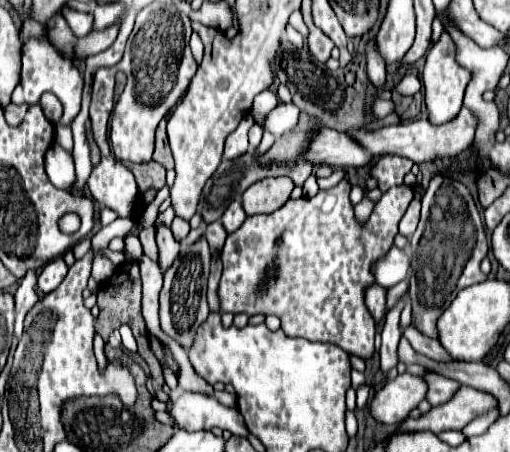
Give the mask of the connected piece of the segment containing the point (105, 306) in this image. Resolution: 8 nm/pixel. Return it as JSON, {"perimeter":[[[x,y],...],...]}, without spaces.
{"perimeter":[[[124,263],[116,269],[114,277],[102,287],[102,293],[98,293],[98,307],[100,307],[100,315],[98,315],[98,321],[96,321],[96,331],[104,337],[104,341],[108,341],[110,333],[114,329],[118,329],[122,323],[126,323],[136,341],[138,341],[138,353],[144,357],[144,361],[148,363],[150,367],[150,373],[152,373],[152,379],[154,379],[154,385],[156,387],[162,387],[164,385],[164,377],[162,377],[162,369],[160,369],[160,363],[158,359],[154,357],[152,349],[150,349],[150,343],[148,343],[148,331],[146,331],[146,325],[144,325],[144,319],[142,319],[142,313],[140,313],[140,295],[142,295],[142,285],[140,285],[140,271],[138,271],[138,263]]]}

